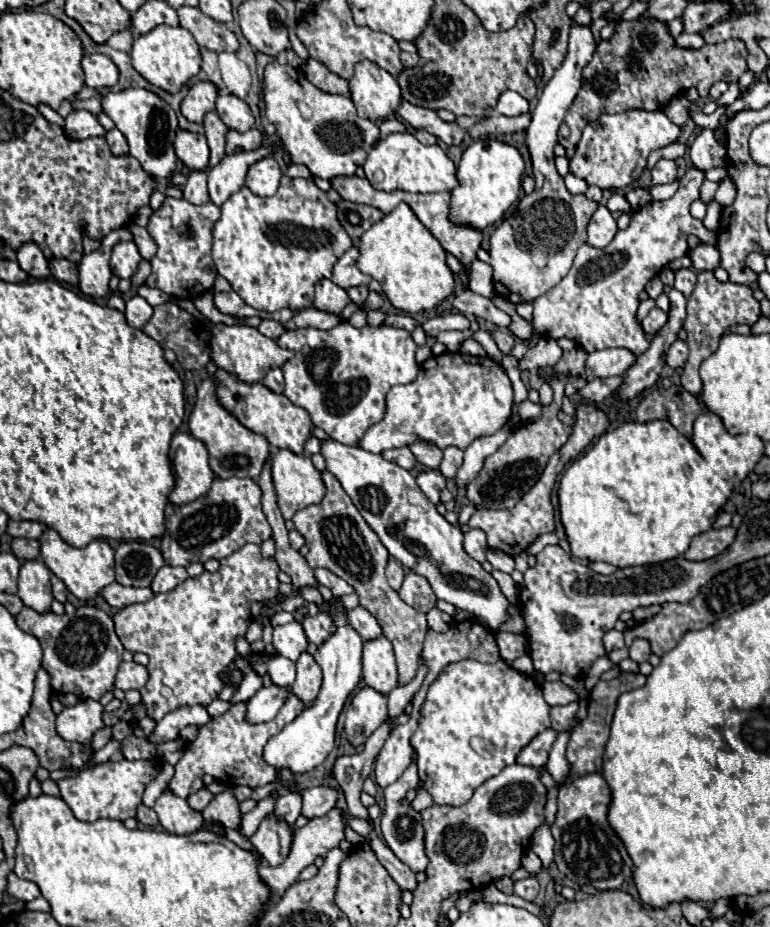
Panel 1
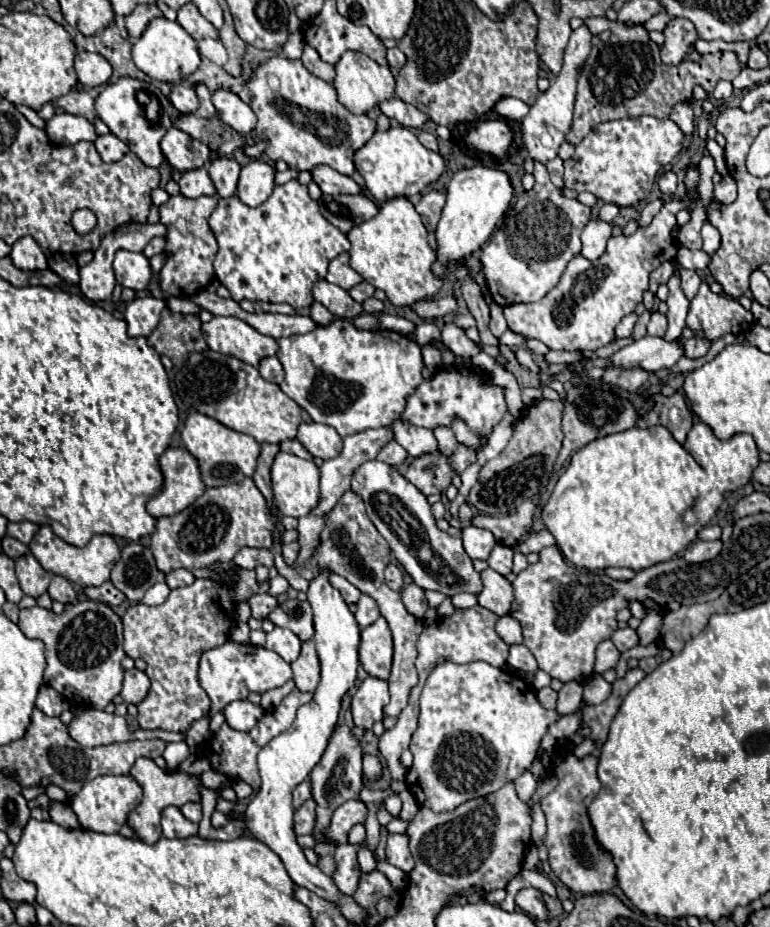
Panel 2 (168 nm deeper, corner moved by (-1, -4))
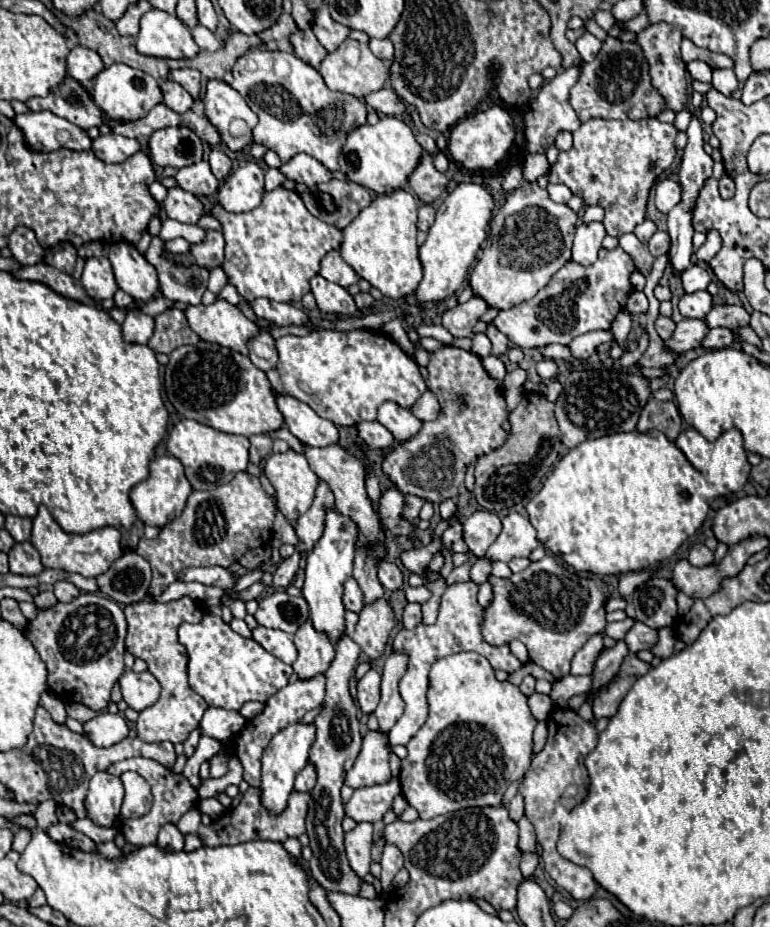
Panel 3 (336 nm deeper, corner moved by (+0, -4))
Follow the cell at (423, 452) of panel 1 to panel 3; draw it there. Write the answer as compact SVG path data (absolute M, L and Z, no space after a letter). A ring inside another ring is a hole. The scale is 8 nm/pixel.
M385 402L381 408L379 408L379 416L377 420L393 434L393 438L397 442L407 442L411 436L415 436L423 422L417 420L411 410L405 410L401 406L397 406L395 402Z

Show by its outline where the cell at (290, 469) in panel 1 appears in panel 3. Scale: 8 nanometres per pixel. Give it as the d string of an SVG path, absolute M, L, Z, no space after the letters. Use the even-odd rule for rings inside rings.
M293 450L271 454L265 464L265 476L273 484L277 492L277 508L287 520L297 520L309 510L319 478L305 456Z

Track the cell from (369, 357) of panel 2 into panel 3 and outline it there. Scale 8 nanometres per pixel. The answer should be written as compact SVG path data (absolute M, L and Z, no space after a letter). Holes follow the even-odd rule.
M321 330L309 332L307 336L281 336L279 340L275 340L275 346L279 352L277 370L285 392L289 396L295 396L297 400L303 400L321 418L327 418L337 426L355 426L359 424L359 420L377 420L379 404L387 400L403 408L411 408L427 388L425 380L419 374L417 362L409 354L405 354L403 348L385 332Z

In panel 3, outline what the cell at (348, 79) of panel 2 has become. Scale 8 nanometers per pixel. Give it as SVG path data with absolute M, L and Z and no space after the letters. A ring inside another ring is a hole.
M345 40L339 46L337 52L327 54L325 60L321 62L319 72L321 72L329 90L351 94L359 100L363 100L367 94L371 94L375 90L381 90L387 84L387 78L389 78L389 72L385 68L385 64L369 50L367 44L361 44L357 40Z

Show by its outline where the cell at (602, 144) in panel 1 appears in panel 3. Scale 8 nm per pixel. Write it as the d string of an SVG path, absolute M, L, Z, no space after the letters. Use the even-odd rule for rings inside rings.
M657 118L587 120L573 132L571 150L559 152L557 164L551 168L551 182L569 186L587 206L599 204L605 210L603 226L607 234L619 238L643 222L649 190L677 154L675 136L677 128Z

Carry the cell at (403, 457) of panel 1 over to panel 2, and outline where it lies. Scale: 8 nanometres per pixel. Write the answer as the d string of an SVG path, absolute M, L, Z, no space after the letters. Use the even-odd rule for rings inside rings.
M390 440L390 442L378 452L378 456L376 456L376 460L386 462L386 464L390 464L390 466L402 464L402 462L406 462L406 458L408 458L408 452L406 452L396 440Z

